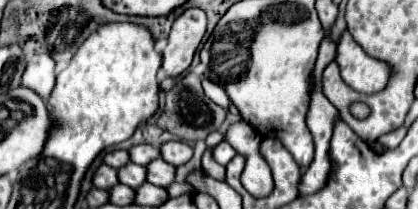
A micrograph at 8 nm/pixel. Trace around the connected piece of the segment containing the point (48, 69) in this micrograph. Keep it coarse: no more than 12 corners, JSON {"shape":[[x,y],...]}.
{"shape":[[46,53],[28,61],[22,83],[48,99],[54,83],[54,59]]}

